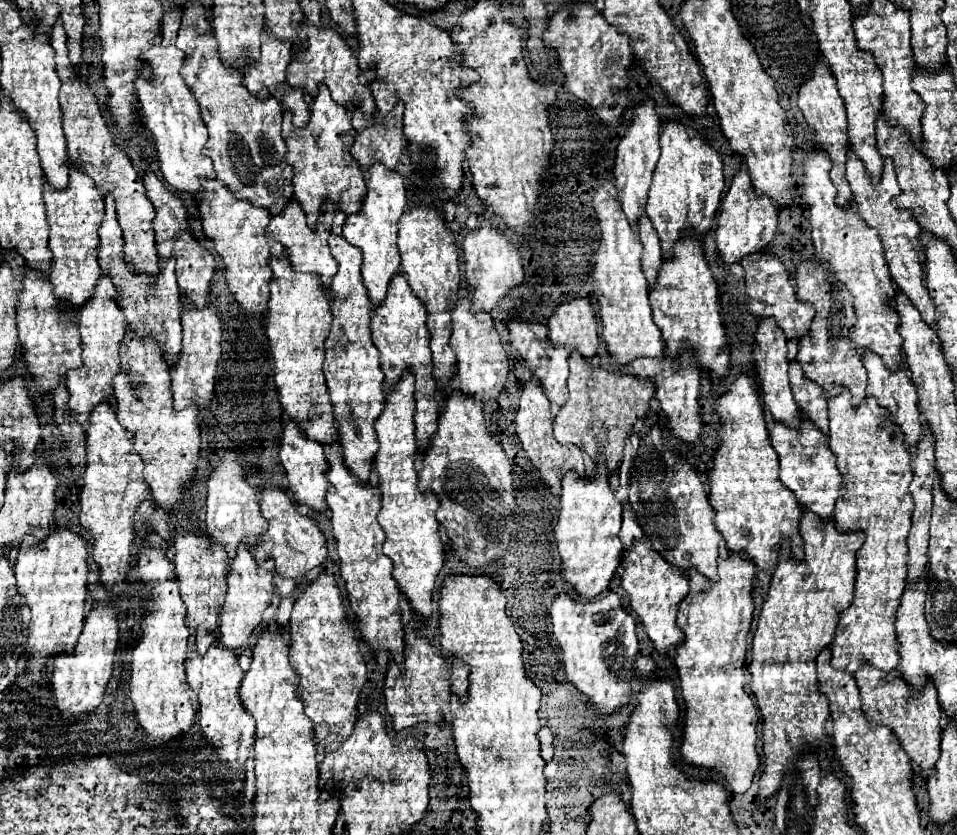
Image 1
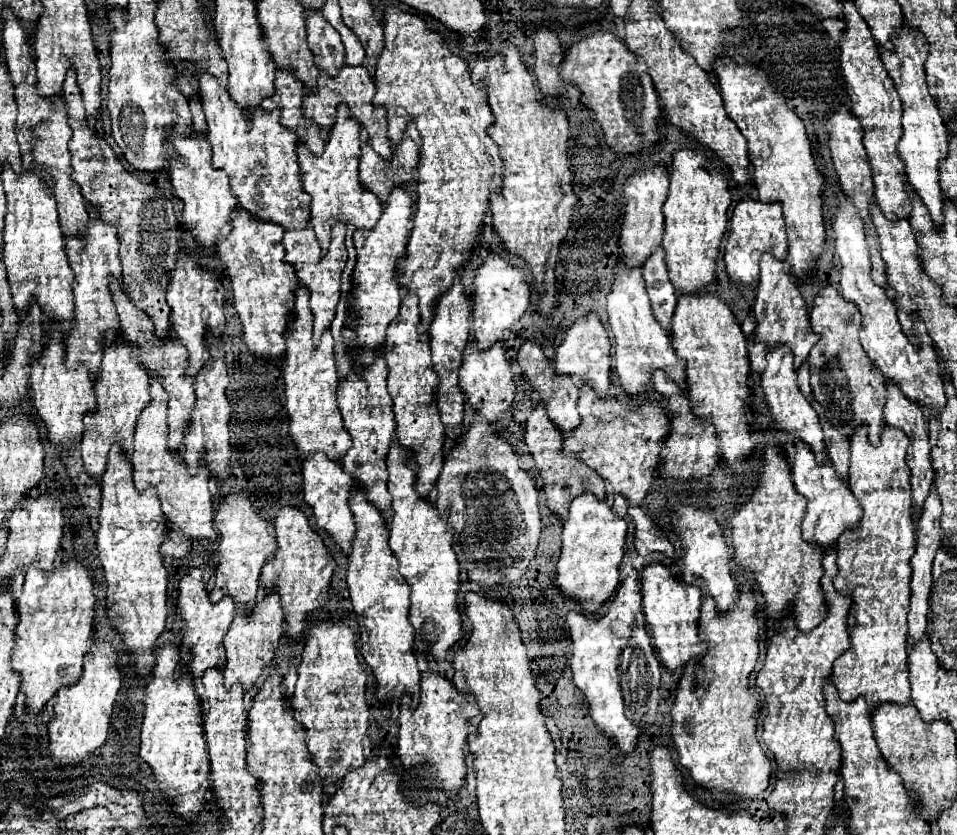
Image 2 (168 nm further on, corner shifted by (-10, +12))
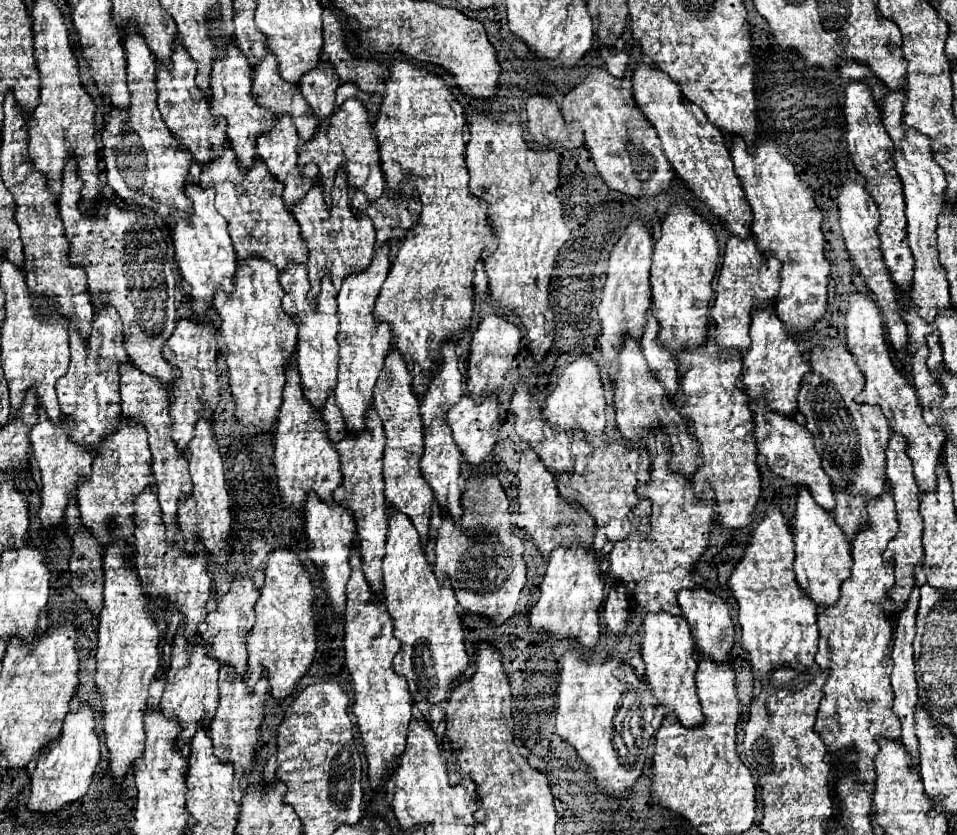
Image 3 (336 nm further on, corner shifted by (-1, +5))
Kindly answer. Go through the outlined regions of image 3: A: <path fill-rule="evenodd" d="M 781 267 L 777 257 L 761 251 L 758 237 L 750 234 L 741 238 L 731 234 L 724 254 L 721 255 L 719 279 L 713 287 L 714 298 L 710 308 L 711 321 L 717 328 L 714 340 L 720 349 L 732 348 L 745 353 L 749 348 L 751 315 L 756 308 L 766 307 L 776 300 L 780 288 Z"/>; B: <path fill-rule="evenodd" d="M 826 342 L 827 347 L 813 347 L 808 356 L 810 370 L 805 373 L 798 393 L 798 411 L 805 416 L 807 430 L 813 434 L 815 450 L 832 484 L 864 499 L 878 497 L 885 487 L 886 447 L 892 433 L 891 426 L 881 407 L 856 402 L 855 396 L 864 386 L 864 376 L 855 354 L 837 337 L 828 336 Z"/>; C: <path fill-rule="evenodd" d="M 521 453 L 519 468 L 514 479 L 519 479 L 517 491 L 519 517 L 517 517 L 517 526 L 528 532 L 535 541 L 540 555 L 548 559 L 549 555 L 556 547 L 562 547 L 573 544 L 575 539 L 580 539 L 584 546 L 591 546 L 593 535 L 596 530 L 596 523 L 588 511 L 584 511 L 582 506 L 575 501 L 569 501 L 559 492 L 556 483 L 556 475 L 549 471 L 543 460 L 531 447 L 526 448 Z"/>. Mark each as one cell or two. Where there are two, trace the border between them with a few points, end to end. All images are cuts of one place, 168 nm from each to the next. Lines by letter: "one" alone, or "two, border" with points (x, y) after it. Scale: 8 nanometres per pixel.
A: one
B: one
C: one

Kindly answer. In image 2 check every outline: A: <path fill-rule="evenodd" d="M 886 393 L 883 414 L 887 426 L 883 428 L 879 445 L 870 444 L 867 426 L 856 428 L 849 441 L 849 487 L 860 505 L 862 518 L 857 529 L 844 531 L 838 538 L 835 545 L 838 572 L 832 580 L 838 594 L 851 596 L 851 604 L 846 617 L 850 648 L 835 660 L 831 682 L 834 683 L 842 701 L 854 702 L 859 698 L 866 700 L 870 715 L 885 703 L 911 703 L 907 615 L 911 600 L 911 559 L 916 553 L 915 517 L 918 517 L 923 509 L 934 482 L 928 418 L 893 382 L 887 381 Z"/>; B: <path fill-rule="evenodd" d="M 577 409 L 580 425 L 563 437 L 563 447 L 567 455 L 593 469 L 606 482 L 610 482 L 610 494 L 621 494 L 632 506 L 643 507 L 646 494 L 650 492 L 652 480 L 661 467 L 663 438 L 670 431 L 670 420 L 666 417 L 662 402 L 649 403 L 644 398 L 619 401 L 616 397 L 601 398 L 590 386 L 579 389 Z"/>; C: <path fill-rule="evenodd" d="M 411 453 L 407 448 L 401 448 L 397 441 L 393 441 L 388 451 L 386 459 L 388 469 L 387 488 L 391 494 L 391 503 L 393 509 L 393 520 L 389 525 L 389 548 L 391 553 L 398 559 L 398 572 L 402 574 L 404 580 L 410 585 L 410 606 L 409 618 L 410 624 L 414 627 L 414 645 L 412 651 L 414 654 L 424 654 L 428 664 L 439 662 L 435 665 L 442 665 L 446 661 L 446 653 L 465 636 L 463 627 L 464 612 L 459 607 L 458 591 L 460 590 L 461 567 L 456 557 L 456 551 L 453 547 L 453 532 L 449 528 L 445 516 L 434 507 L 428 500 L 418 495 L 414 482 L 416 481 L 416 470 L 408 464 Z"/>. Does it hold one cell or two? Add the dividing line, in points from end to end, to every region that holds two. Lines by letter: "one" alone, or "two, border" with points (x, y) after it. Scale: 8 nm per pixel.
A: two, border (887, 425), (899, 429), (909, 440), (905, 464), (911, 491), (910, 512), (914, 517)
B: one
C: one

